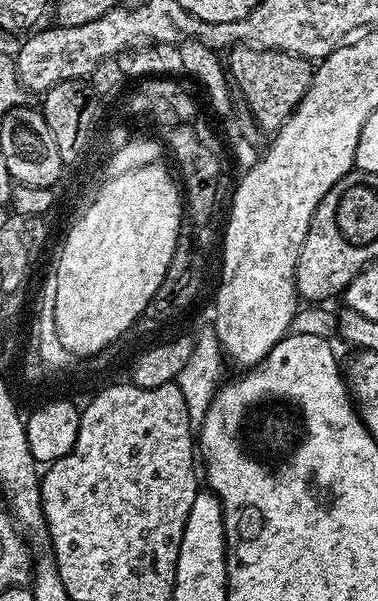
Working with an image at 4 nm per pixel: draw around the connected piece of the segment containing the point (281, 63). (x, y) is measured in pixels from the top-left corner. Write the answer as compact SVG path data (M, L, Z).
M238 45L232 48L227 55L227 71L240 95L240 98L248 105L256 126L261 130L275 133L281 129L290 113L305 96L310 83L313 80L314 66L312 62L296 55L287 54L285 51L262 51L258 48Z

